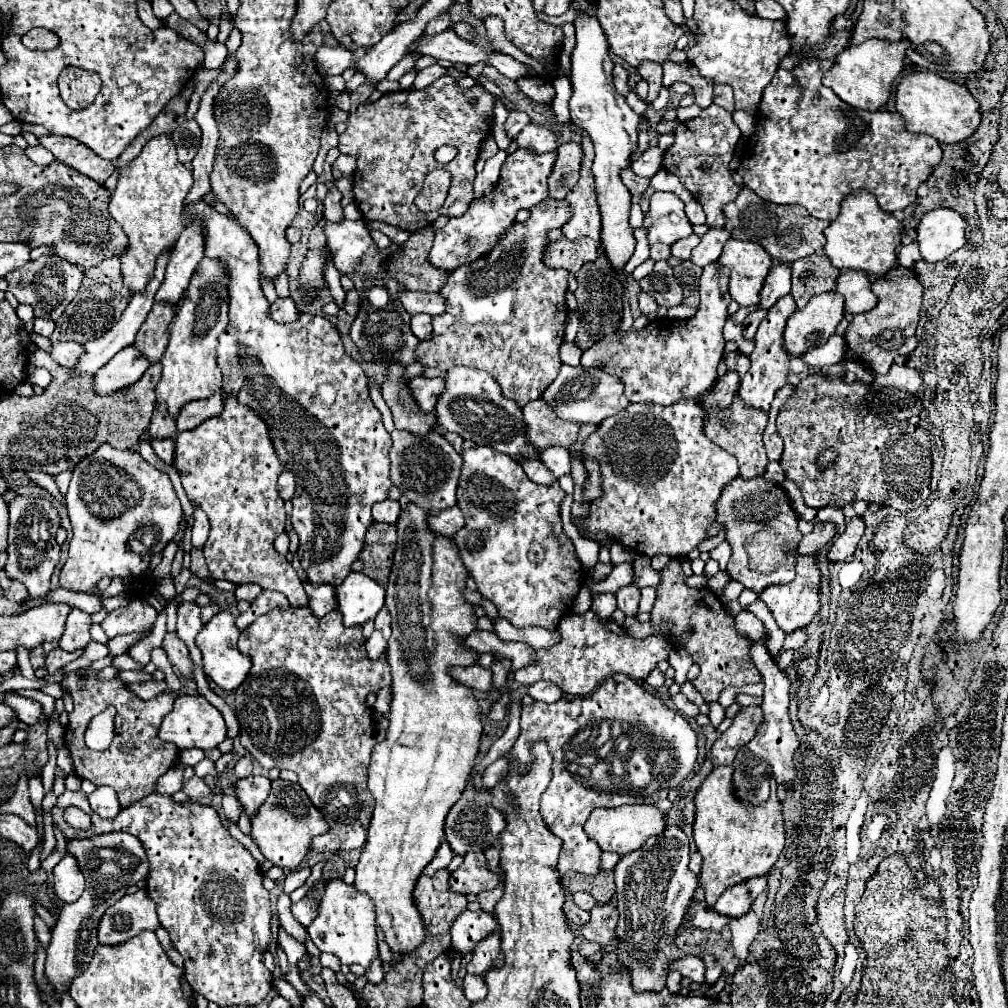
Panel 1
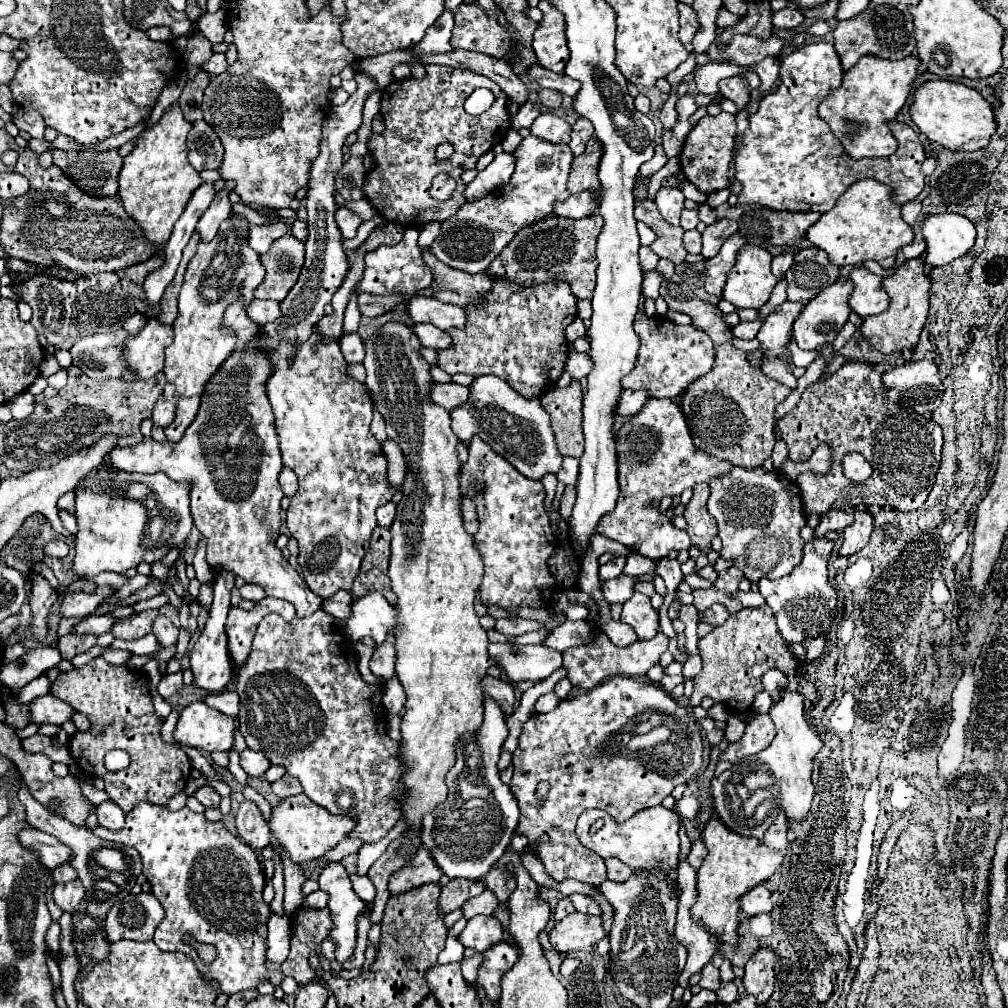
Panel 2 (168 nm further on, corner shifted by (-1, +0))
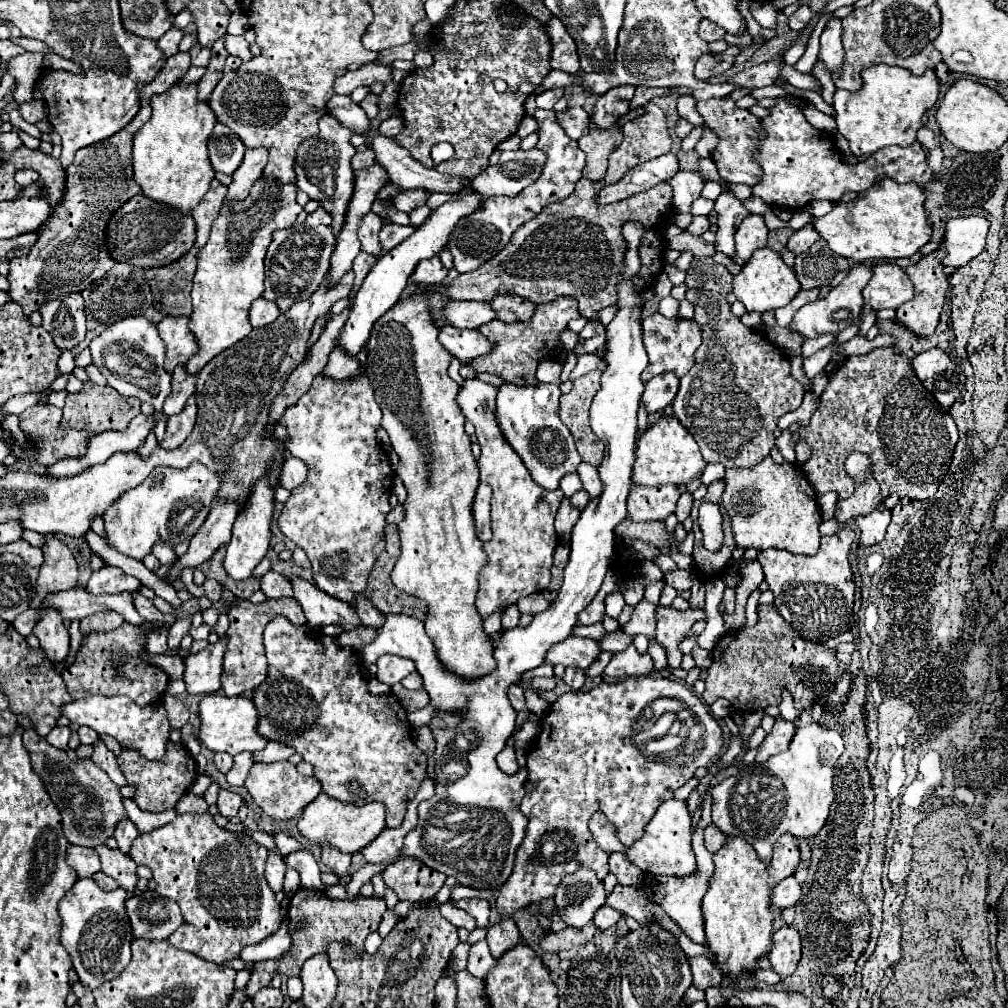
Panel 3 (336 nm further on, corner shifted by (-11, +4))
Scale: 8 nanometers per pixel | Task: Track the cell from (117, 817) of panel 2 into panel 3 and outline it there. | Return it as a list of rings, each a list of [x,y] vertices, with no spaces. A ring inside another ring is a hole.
[[[125,819],[123,823],[119,823],[119,827],[115,829],[117,845],[119,845],[119,849],[121,849],[125,855],[129,855],[131,845],[133,845],[133,841],[135,841],[137,835],[139,835],[139,833],[137,833],[137,827],[135,827],[129,819]]]

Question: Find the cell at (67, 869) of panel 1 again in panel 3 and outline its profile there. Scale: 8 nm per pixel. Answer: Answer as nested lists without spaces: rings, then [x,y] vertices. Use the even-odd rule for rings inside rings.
[[[79,879],[75,889],[71,889],[59,903],[61,931],[59,941],[69,951],[73,959],[73,969],[79,975],[79,981],[95,989],[101,983],[115,979],[131,961],[131,925],[125,911],[127,891],[103,891],[93,879]]]

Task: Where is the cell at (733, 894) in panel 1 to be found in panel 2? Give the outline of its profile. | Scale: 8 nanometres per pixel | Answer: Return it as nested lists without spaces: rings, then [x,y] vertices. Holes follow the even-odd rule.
[[[757,885],[751,891],[747,891],[745,895],[741,895],[737,903],[739,903],[739,909],[743,913],[753,917],[753,915],[759,915],[759,913],[769,913],[773,909],[773,903],[771,903],[769,897],[771,897],[771,891],[763,885]]]

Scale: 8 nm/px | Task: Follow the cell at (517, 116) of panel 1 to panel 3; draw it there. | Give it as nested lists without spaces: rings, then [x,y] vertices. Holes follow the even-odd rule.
[[[549,89],[537,95],[537,107],[539,109],[553,109],[553,105],[563,97],[563,89]]]

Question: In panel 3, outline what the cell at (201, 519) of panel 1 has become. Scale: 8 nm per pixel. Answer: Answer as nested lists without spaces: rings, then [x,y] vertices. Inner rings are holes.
[[[223,589],[223,601],[227,601],[229,607],[229,631],[227,631],[227,649],[223,655],[223,675],[221,675],[221,689],[227,697],[237,697],[245,691],[257,689],[265,677],[267,677],[267,659],[265,659],[265,647],[263,647],[263,629],[265,625],[275,617],[283,615],[293,625],[301,627],[305,623],[305,615],[295,599],[267,599],[265,603],[255,604],[251,601],[237,601],[229,589]]]

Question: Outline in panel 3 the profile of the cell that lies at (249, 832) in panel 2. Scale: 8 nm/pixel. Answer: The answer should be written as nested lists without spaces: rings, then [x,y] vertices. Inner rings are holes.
[[[273,851],[269,853],[265,877],[267,877],[269,887],[271,887],[275,893],[283,891],[283,881],[285,881],[285,863],[283,863],[283,859],[281,859],[279,853],[273,853]]]

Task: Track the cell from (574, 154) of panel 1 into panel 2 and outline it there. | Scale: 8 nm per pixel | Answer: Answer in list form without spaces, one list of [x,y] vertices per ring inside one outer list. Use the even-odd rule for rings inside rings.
[[[579,119],[575,125],[573,125],[573,131],[571,131],[571,153],[573,157],[579,157],[583,151],[585,151],[585,145],[587,141],[591,139],[593,135],[593,125],[591,123],[585,123],[585,119]]]

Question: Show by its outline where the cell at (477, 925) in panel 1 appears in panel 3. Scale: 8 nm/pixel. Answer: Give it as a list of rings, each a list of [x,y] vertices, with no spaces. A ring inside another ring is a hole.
[[[501,919],[497,925],[489,927],[487,931],[487,943],[495,959],[499,959],[509,949],[513,949],[519,941],[521,941],[521,935],[513,919]]]

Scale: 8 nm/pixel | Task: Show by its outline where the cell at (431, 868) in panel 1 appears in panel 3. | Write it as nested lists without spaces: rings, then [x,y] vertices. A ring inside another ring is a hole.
[[[399,859],[383,871],[383,881],[397,893],[401,901],[429,901],[443,887],[445,875],[415,863],[415,859]]]

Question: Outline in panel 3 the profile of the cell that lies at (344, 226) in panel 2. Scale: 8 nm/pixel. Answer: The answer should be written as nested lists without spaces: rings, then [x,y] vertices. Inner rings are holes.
[[[369,213],[363,217],[363,223],[359,227],[359,241],[361,249],[369,255],[379,257],[381,255],[381,241],[379,241],[379,231],[383,227],[383,221],[377,213]]]

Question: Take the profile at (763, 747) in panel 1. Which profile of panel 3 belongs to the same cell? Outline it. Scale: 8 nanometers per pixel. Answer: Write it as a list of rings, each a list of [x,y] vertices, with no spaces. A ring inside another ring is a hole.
[[[803,711],[799,715],[799,721],[801,721],[801,727],[797,727],[797,733],[791,741],[789,751],[771,757],[763,765],[743,767],[743,769],[739,769],[737,775],[727,777],[719,785],[711,787],[713,825],[725,835],[745,839],[767,865],[771,863],[773,845],[777,843],[777,839],[781,835],[789,833],[797,839],[807,839],[807,837],[817,835],[823,829],[823,825],[829,817],[829,807],[833,803],[833,769],[835,769],[835,763],[837,763],[837,759],[841,757],[841,753],[845,749],[843,739],[837,731],[827,729],[819,723],[813,723],[811,711]]]

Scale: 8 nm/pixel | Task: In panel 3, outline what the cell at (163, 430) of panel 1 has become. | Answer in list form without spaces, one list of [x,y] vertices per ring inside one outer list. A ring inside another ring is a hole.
[[[183,365],[175,367],[175,371],[173,371],[173,383],[171,383],[171,393],[169,393],[169,397],[165,399],[163,413],[165,413],[167,417],[177,415],[179,411],[183,411],[187,399],[189,399],[193,393],[195,393],[195,375],[189,375]]]

